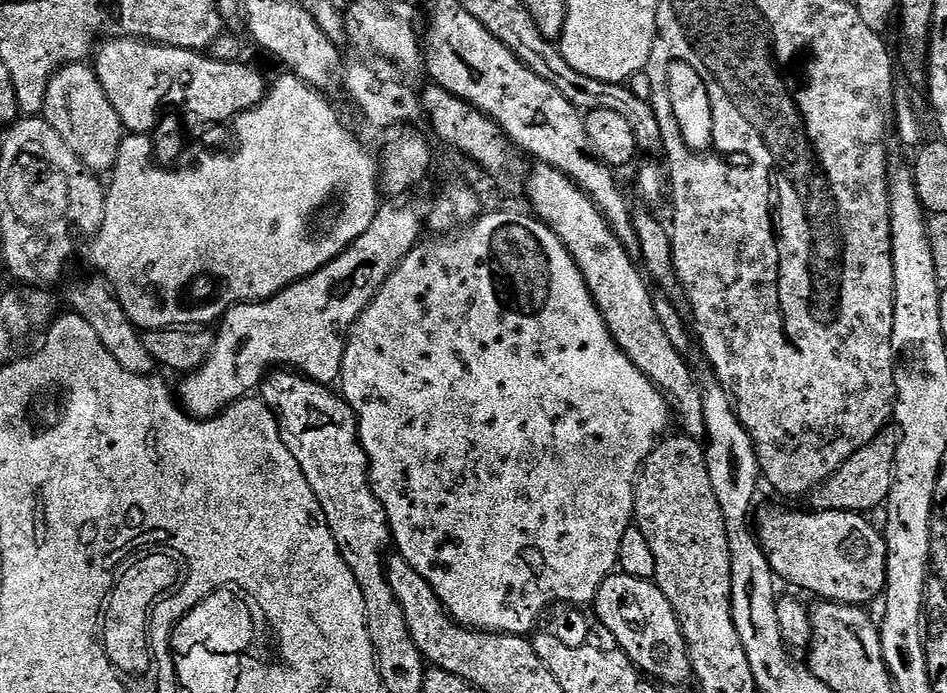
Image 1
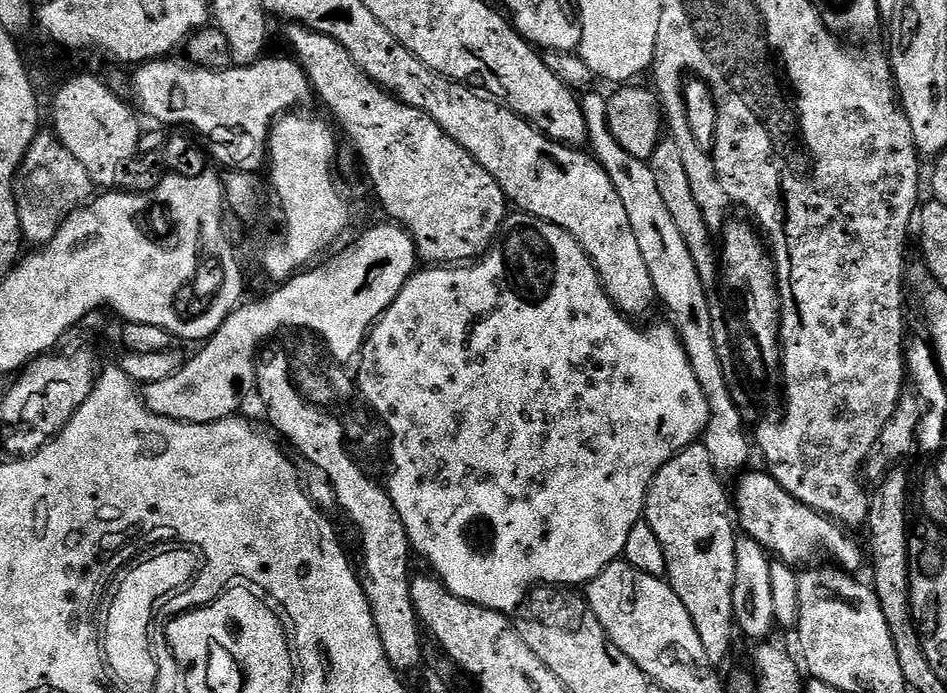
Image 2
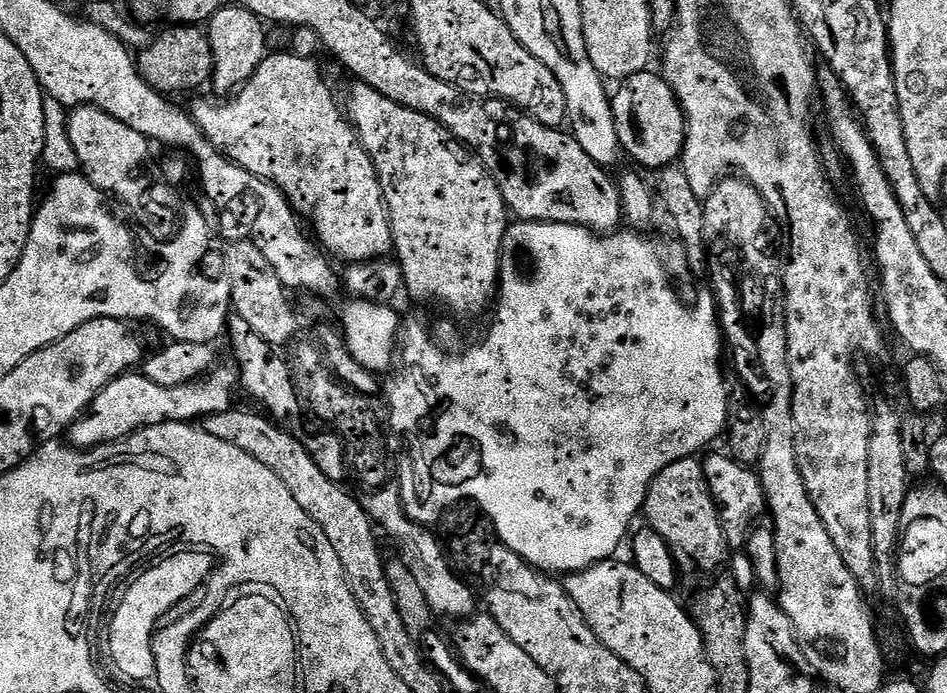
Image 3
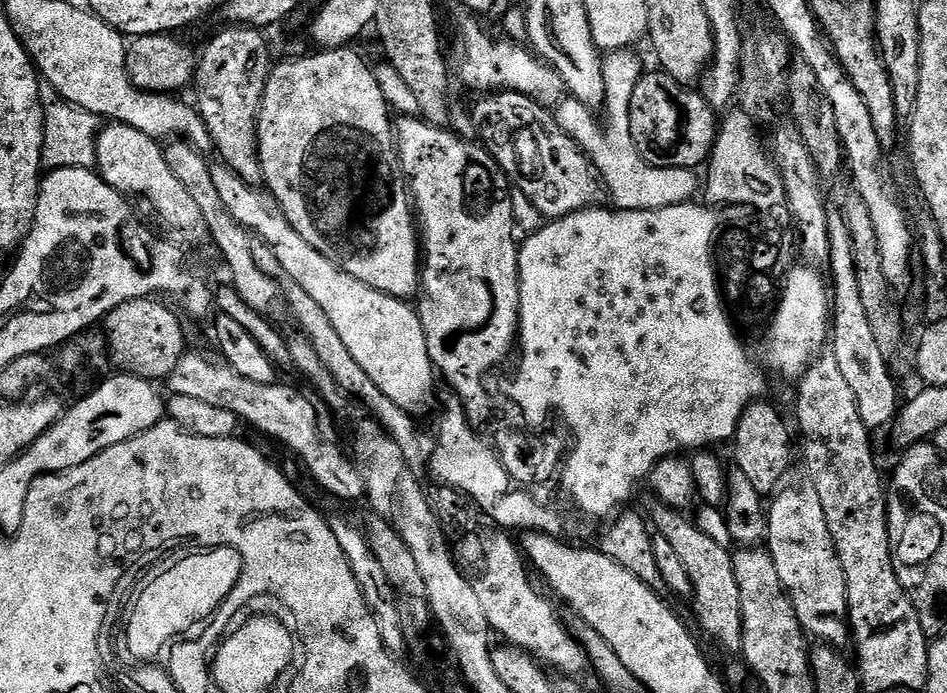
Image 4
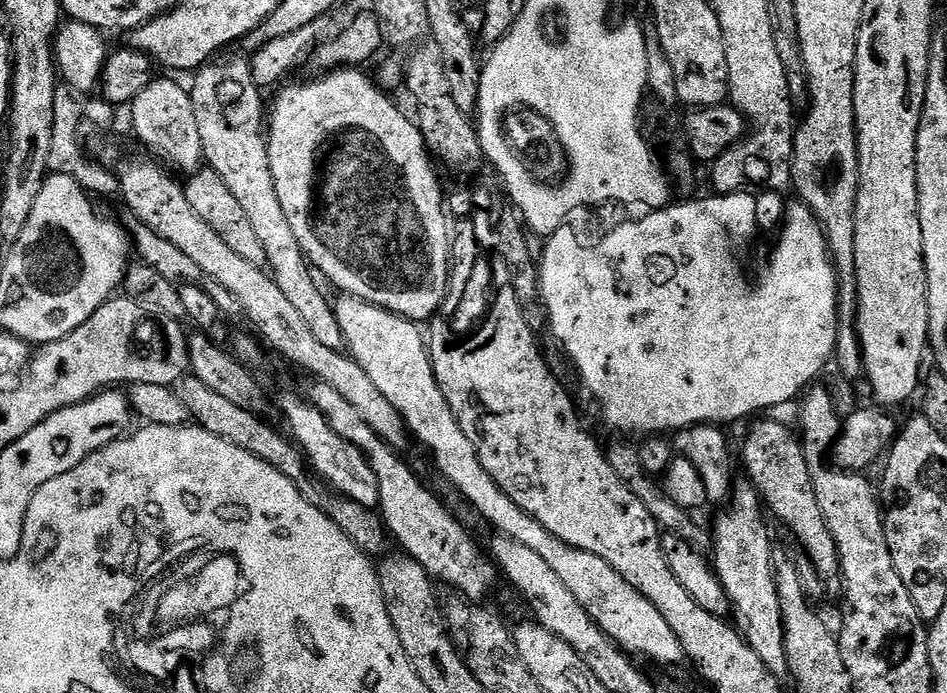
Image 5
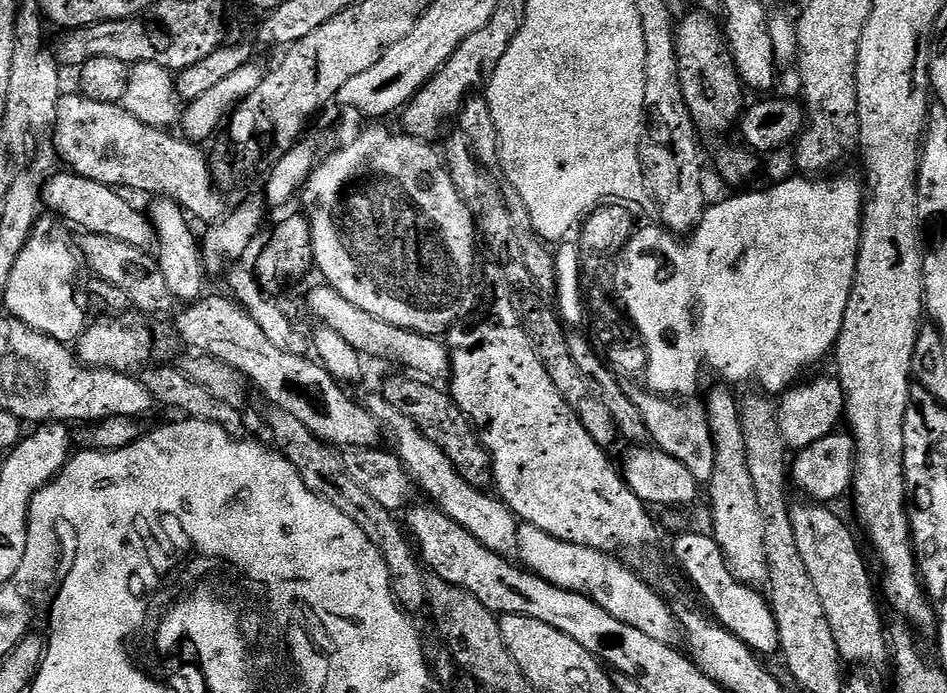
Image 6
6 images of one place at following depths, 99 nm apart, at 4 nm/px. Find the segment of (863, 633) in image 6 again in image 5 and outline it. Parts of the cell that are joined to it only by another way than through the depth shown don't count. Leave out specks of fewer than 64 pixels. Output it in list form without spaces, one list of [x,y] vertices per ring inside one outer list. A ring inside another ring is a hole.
[[[760,418],[748,432],[744,440],[744,468],[748,471],[747,483],[755,488],[767,511],[772,512],[796,535],[800,548],[805,552],[807,563],[814,566],[826,588],[839,593],[842,588],[840,575],[840,551],[822,516],[818,498],[814,494],[814,482],[810,466],[804,457],[804,445],[801,437],[792,433],[787,424],[779,424],[770,418]]]

